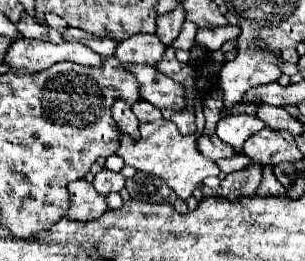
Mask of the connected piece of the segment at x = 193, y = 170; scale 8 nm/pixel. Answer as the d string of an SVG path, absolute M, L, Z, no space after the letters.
M164 118L150 122L150 124L140 124L140 138L132 140L130 136L122 134L120 136L120 146L116 154L132 168L148 174L160 176L176 194L178 198L186 200L192 196L192 190L208 176L218 176L220 168L216 166L214 160L202 156L196 148L196 136L182 136L174 122L168 122Z

